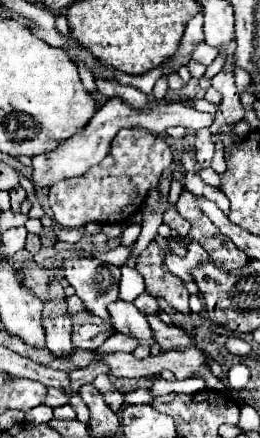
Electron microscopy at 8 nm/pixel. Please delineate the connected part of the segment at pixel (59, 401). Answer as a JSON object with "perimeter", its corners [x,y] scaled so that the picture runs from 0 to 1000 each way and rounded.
{"perimeter":[[[188,884],[181,888],[169,922],[200,929],[204,934],[238,927],[262,918],[262,902],[235,888]]]}

